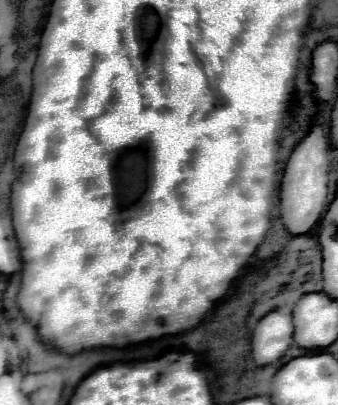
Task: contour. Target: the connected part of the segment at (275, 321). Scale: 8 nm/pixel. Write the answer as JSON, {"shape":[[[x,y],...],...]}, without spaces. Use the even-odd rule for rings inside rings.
{"shape":[[[274,309],[266,313],[254,331],[252,357],[256,365],[270,365],[292,345],[292,313],[290,309]]]}

